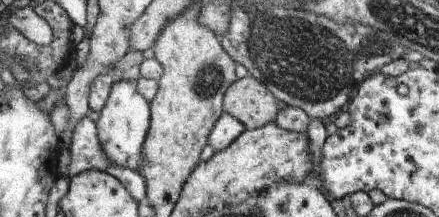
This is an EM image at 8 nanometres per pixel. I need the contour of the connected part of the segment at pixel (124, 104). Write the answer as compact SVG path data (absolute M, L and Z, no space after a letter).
M120 79L114 81L109 91L108 101L100 111L100 118L96 123L100 145L106 157L116 167L128 167L138 172L143 163L143 143L150 131L151 108L150 102L140 94L136 81Z

